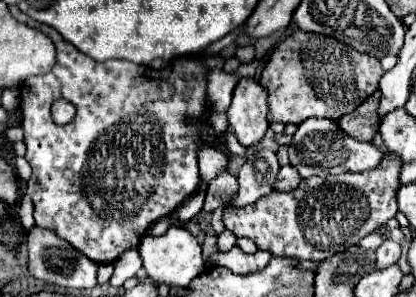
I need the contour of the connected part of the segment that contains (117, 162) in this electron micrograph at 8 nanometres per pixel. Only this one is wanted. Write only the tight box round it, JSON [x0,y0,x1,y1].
[20,25,224,263]

